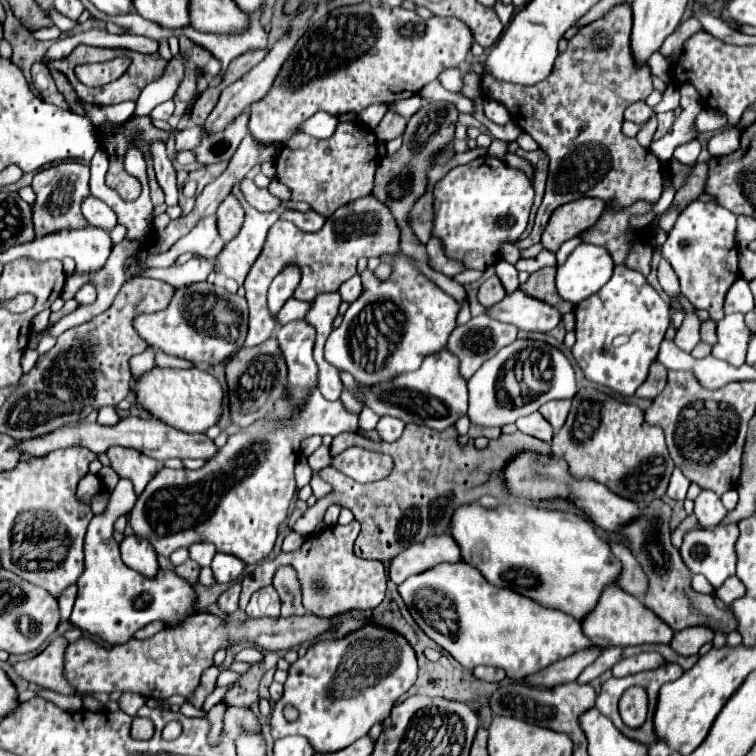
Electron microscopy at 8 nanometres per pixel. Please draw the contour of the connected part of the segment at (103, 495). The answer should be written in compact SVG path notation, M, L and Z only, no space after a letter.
M101 492L97 496L95 496L91 503L91 509L94 515L101 514L105 511L107 504L110 499L110 494L108 492Z

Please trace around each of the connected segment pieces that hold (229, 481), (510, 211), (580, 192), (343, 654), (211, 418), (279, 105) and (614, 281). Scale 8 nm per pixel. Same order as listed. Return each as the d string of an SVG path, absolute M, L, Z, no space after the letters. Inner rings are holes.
M285 385L283 395L275 401L273 413L255 421L253 425L229 435L227 443L219 449L215 459L209 459L201 469L161 469L155 479L147 485L143 495L137 499L133 511L129 513L129 525L135 535L145 537L157 551L157 555L169 557L179 547L189 547L199 541L209 541L219 553L229 553L241 559L245 565L261 563L273 549L277 539L279 523L285 521L289 503L295 495L295 475L293 467L299 457L301 441L311 435L339 435L345 431L357 431L357 415L347 413L341 401L325 401L319 391L311 391L303 405L293 405L289 397L289 385Z
M477 157L467 165L451 169L439 183L435 183L433 187L435 217L431 237L437 237L441 241L443 251L449 259L461 261L465 269L485 271L485 267L497 263L501 243L515 243L521 237L528 224L531 205L533 205L533 187L529 177L521 169L513 169L495 157Z
M621 3L611 7L601 19L585 25L579 29L577 35L573 35L567 43L565 53L555 59L555 71L543 81L535 85L515 85L515 83L503 83L499 79L481 77L481 89L485 99L495 99L503 103L517 127L521 127L525 133L529 133L539 147L549 157L549 177L547 177L547 189L541 207L537 209L535 225L531 235L525 239L527 247L541 241L541 233L551 217L551 213L575 199L581 197L597 197L603 199L605 205L613 209L627 209L631 203L637 203L639 199L647 203L657 203L661 197L661 163L659 159L649 151L643 149L637 139L629 139L621 133L623 125L623 111L637 101L645 101L651 91L651 71L649 67L637 67L631 55L629 37L631 37L631 5Z
M365 625L363 629L347 635L345 639L335 641L317 641L313 643L303 657L299 657L285 681L285 693L275 703L271 713L271 735L273 739L281 739L287 735L305 737L315 753L335 753L343 747L355 743L359 737L365 737L369 729L387 719L395 701L407 693L407 689L417 679L417 659L411 645L391 629L381 629L377 625ZM293 705L299 711L297 721L287 721L283 717L283 707Z
M153 367L145 371L143 375L135 377L133 385L137 403L155 419L161 419L163 423L185 431L185 433L205 433L209 427L213 427L221 415L221 399L223 389L219 381L209 375L207 371L201 371L197 367L193 369L171 369L171 367Z
M367 1L363 3L357 3L357 5L347 5L347 7L337 7L333 11L329 11L327 15L323 17L317 17L309 31L299 39L299 43L295 45L291 57L285 61L283 65L283 71L277 75L271 91L267 93L265 99L261 99L259 103L251 105L251 119L249 119L249 131L251 135L261 141L261 143L275 143L275 145L283 145L291 135L293 131L299 127L299 123L303 123L305 119L309 119L311 115L315 115L317 111L327 111L331 115L343 115L343 113L361 113L367 105L371 103L395 103L395 101L401 101L401 99L409 99L413 95L417 95L429 81L437 79L445 69L451 69L451 67L459 67L463 61L465 61L465 55L469 53L471 49L471 43L473 43L473 37L471 37L471 31L465 23L461 23L459 19L455 17L431 17L431 19L421 19L415 11L407 11L403 7L395 7L395 9L389 9L389 7L381 7L381 5L371 5Z
M617 265L605 287L575 307L577 341L573 357L589 381L621 395L633 395L647 379L649 365L657 359L667 327L669 305L641 273Z

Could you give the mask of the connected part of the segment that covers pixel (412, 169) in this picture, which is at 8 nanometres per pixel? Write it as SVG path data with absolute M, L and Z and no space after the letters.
M443 105L443 107L421 107L417 115L413 115L407 123L407 129L403 133L403 145L393 157L383 157L379 159L379 167L375 171L375 187L373 195L383 201L391 213L395 215L399 229L401 229L401 239L399 239L399 249L401 253L427 263L427 251L415 237L413 229L409 227L409 211L413 209L415 201L419 195L423 195L425 185L427 185L427 171L431 169L431 155L439 151L439 147L447 147L447 143L453 143L453 131L457 123L457 109L453 105Z

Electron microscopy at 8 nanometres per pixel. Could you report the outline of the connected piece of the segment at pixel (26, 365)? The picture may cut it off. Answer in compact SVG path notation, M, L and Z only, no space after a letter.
M26 349L21 358L21 366L23 373L28 373L37 362L39 354L36 350Z

